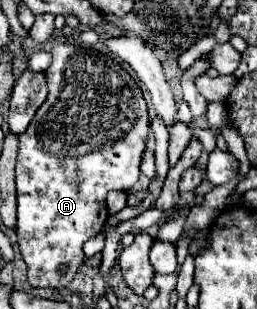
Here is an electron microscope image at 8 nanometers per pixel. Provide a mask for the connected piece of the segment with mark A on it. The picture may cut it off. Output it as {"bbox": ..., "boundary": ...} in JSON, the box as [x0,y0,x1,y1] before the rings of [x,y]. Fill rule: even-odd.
{"bbox":[16,44,150,286],"boundary":[[[54,44],[52,64],[44,72],[48,82],[48,98],[38,108],[28,130],[20,134],[16,160],[18,190],[18,224],[16,236],[22,258],[28,264],[30,286],[68,286],[80,264],[84,262],[82,246],[88,238],[102,232],[108,220],[106,194],[110,190],[128,192],[140,176],[140,162],[150,134],[146,100],[134,78],[110,56],[74,44]],[[66,268],[66,274],[60,272]]]}

